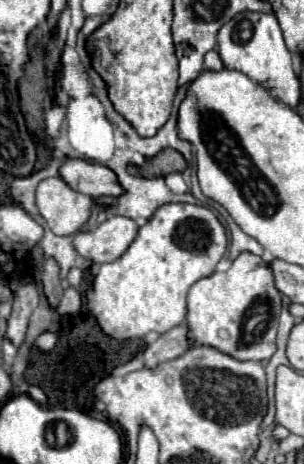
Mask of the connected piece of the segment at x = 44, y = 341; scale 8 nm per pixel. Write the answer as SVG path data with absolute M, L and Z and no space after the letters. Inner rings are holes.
M46 331L46 333L42 333L42 335L36 339L36 345L38 345L40 351L48 353L48 351L52 351L52 347L56 347L56 335L50 333L50 331Z

